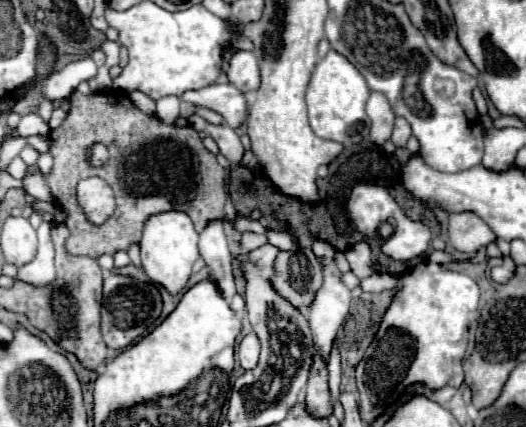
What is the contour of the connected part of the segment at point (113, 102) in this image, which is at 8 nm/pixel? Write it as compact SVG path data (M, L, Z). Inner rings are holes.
M113 89L91 95L73 91L69 101L71 109L65 121L49 133L55 163L47 179L57 205L61 205L69 215L65 225L71 229L71 235L65 247L71 255L97 259L103 253L115 255L121 249L127 251L131 243L141 239L147 217L159 211L185 211L193 219L197 231L203 231L211 219L223 217L227 201L227 171L217 163L215 155L203 147L201 137L193 127L173 129L157 117L145 115L127 95ZM95 143L103 143L109 149L109 161L101 167L91 165L87 155ZM93 175L105 179L117 199L115 213L101 227L89 223L89 219L85 219L85 211L77 207L75 187L81 179Z

